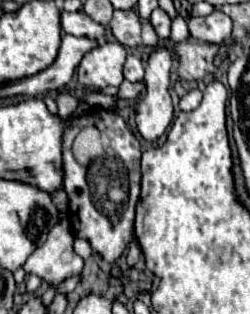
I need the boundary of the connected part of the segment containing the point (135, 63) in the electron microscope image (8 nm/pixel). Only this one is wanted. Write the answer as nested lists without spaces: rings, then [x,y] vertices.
[[[129,54],[127,56],[127,62],[125,62],[125,68],[123,68],[123,76],[129,80],[129,82],[141,82],[143,80],[143,62],[139,56],[133,56]]]

